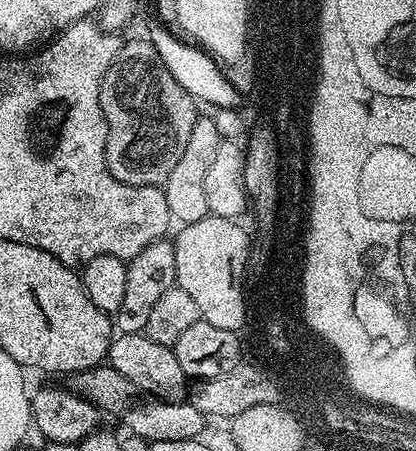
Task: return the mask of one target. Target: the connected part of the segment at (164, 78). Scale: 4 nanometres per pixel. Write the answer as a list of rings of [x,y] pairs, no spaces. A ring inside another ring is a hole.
[[[125,44],[102,79],[100,106],[108,124],[106,163],[114,179],[124,185],[132,185],[132,171],[140,171],[140,175],[146,173],[146,181],[142,181],[142,187],[163,187],[170,179],[171,172],[182,158],[186,143],[190,140],[190,131],[198,116],[196,98],[186,91],[186,87],[182,87],[182,83],[178,83],[178,79],[174,79],[174,75],[170,75],[166,63],[162,63],[152,45]]]

